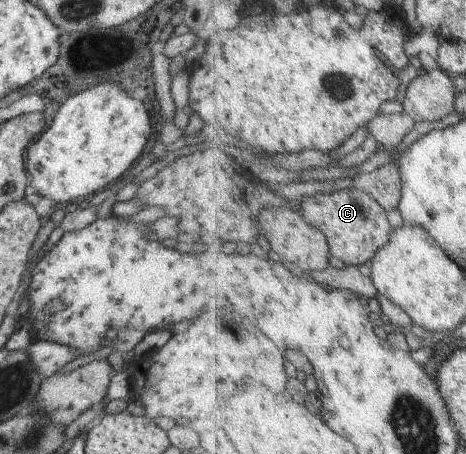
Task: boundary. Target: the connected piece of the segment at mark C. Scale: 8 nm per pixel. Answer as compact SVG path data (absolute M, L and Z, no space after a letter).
M346 188L342 191L331 191L329 194L314 195L303 203L304 216L310 223L325 232L329 238L331 253L340 258L346 265L372 263L378 250L389 241L393 232L388 221L386 209L370 193L360 188Z

